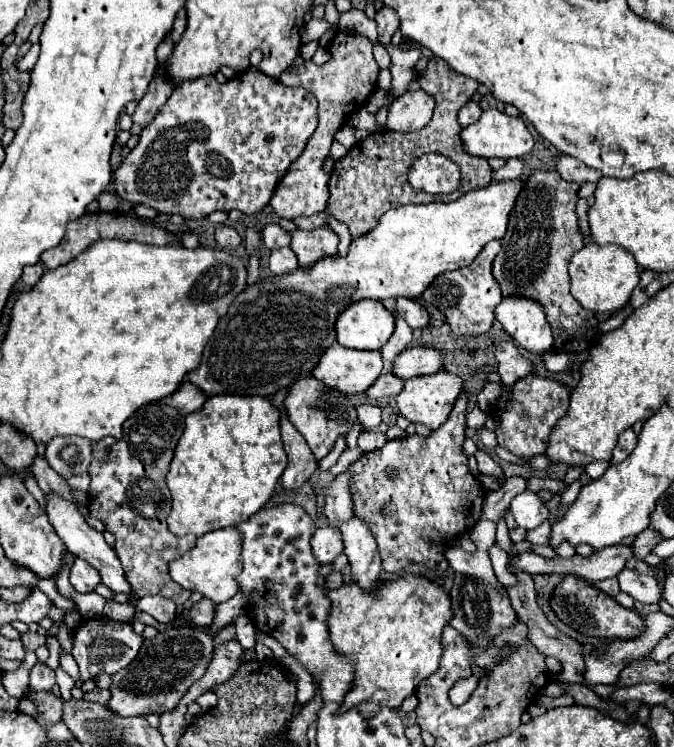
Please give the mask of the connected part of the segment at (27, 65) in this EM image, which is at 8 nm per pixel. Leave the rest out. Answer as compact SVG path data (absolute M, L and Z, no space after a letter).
M32 45L30 51L18 61L18 69L20 69L20 71L30 71L30 69L34 67L36 59L38 59L38 53L40 53L40 45Z

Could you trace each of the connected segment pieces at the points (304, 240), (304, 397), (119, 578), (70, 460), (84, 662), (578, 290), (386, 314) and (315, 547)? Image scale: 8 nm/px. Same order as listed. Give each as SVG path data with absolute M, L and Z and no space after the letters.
M320 227L312 231L296 229L292 233L290 247L300 261L300 267L310 267L312 263L316 263L322 257L336 255L338 235L330 227Z
M312 375L298 379L288 389L284 407L286 407L290 423L304 435L304 439L310 445L316 459L326 457L332 451L336 439L346 437L352 431L352 427L356 423L360 423L360 419L356 415L356 407L350 403L350 397L342 395L340 391L330 389L328 385L320 383L320 379L316 379Z
M50 495L50 497L48 497L48 505L46 505L46 515L48 515L48 521L50 521L50 525L54 527L56 535L58 535L58 537L64 541L64 545L68 547L68 551L74 553L76 557L84 559L86 563L90 563L90 565L100 573L102 583L104 583L106 587L110 587L114 593L124 593L124 595L128 595L130 601L136 599L132 587L128 585L128 579L126 579L126 575L124 575L124 569L122 569L122 563L120 563L116 551L104 541L102 533L98 533L96 529L92 529L92 527L86 523L86 519L76 511L76 505L74 505L74 503L68 503L66 499L60 499L58 495Z
M80 437L52 439L46 447L46 461L58 475L82 475L92 463L92 443Z
M90 619L90 621L84 621L74 631L72 657L76 659L76 663L80 667L80 677L94 679L102 671L108 675L114 675L120 669L128 667L136 659L140 647L142 647L142 637L134 633L130 623L120 623L120 621L112 621L112 619Z
M594 243L584 245L572 259L570 259L570 293L572 297L586 307L592 313L608 313L608 315L616 315L618 311L622 311L628 301L630 295L634 291L634 287L638 285L638 267L636 261L632 259L632 255L628 255L628 251L624 251L622 247L596 247Z
M376 299L352 303L336 321L336 337L348 349L380 349L394 333L396 317Z
M330 527L316 529L316 533L310 539L310 545L312 545L312 553L320 565L332 563L344 551L340 531L332 531Z

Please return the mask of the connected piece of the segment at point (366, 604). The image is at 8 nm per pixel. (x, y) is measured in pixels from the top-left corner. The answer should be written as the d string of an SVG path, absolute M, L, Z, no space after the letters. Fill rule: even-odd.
M404 575L398 581L382 583L378 593L366 593L348 583L328 593L332 605L328 613L328 633L338 655L354 661L354 681L344 695L340 711L372 697L374 691L386 691L382 707L398 711L402 701L416 691L422 679L438 669L442 629L452 619L450 599L442 587L424 577Z

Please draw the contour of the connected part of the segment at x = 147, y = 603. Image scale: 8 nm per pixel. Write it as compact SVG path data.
M160 595L140 597L136 607L138 607L138 611L150 613L158 623L170 623L172 617L176 617L176 605L174 605L174 601L164 599Z

